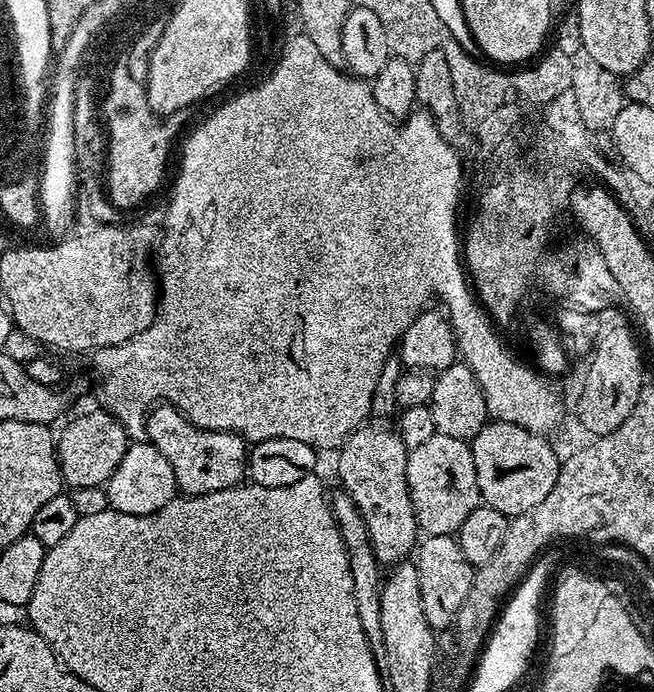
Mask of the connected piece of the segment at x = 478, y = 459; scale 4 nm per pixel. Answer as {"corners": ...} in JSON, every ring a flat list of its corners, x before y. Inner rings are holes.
{"corners":[[489,422,470,441,472,465,481,501,509,518,538,506,560,473,561,457,547,444,543,435,517,424]]}

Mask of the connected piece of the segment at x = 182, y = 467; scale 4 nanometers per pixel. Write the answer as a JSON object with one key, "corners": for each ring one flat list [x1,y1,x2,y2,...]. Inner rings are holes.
{"corners":[[163,402,157,403,147,413,143,435,147,443,153,444,162,454,162,458,170,464,176,479,177,489,185,496,201,496,202,494,214,494,214,490,226,490,241,483,246,476,246,441,242,436,236,436,233,432,215,432,206,430,191,424,177,408]]}

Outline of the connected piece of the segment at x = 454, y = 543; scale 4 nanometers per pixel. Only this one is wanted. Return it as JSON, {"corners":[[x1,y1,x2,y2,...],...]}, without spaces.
{"corners":[[421,535,414,545,414,567,417,574,422,614,429,628,448,630,456,622,456,615,470,594,474,565,462,554,459,539,450,536]]}

